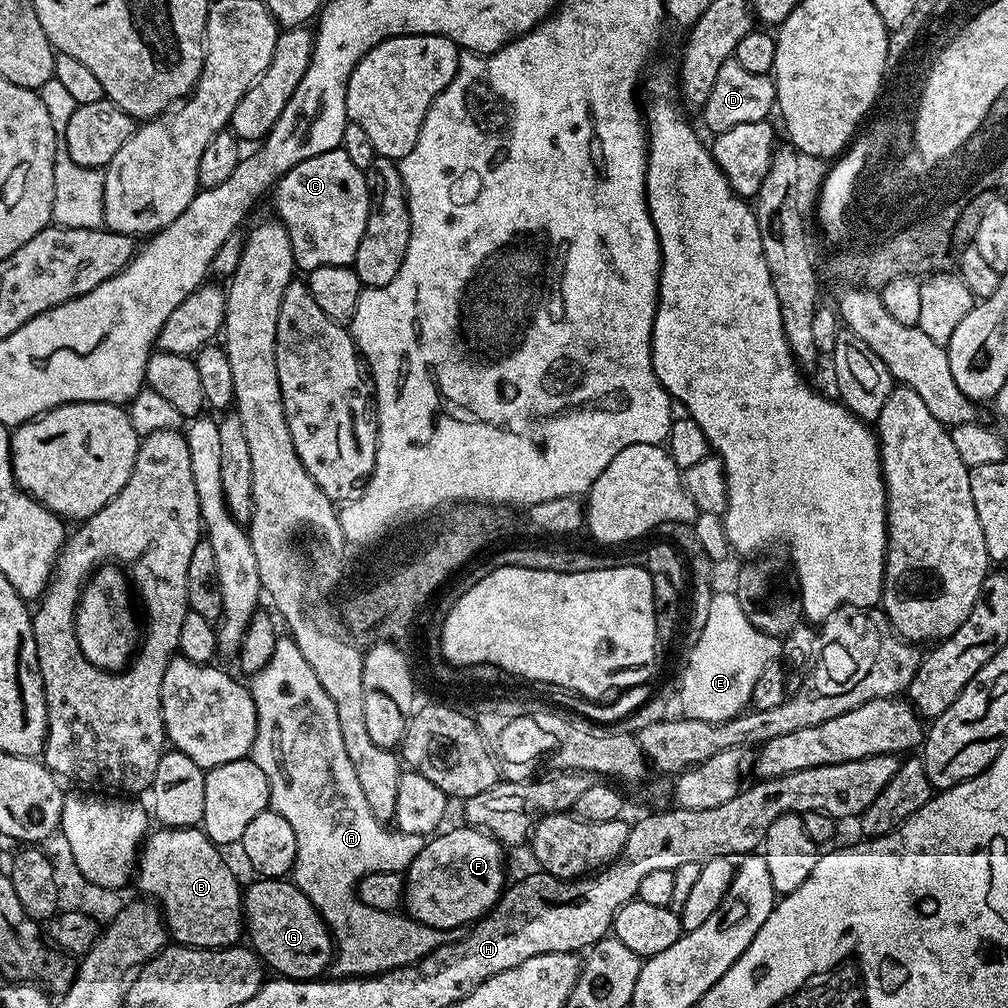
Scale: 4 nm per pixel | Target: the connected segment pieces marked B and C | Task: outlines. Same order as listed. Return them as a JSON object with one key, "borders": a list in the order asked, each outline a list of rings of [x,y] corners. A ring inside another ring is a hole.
{"borders":[[[[160,826],[157,829],[145,839],[140,849],[134,884],[158,905],[171,939],[173,936],[177,945],[190,948],[239,945],[246,928],[242,884],[236,881],[231,866],[220,857],[221,849],[199,827]]],[[[338,147],[334,150],[326,150],[326,154],[317,154],[314,158],[306,158],[306,162],[298,162],[298,166],[294,166],[282,179],[276,181],[274,185],[275,192],[277,212],[275,212],[275,215],[278,217],[280,223],[286,226],[286,230],[290,234],[290,246],[294,250],[296,266],[301,273],[307,274],[312,272],[318,266],[355,265],[356,255],[358,254],[358,242],[362,242],[362,234],[366,230],[366,218],[368,217],[368,177],[365,169],[354,166],[354,162],[350,162],[350,157],[348,157],[344,148]]]]}

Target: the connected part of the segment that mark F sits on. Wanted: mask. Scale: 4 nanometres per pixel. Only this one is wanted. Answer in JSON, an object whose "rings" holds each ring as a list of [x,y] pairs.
{"rings":[[[463,827],[433,835],[406,869],[402,908],[420,924],[441,930],[463,929],[488,913],[506,887],[505,849],[500,841],[479,828]]]}

